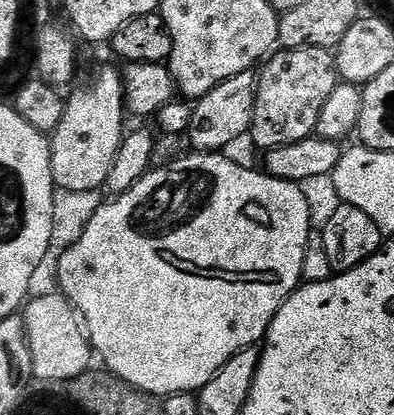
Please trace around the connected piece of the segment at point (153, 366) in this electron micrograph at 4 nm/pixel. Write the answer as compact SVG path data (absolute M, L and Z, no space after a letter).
M194 151L171 160L168 165L167 169L151 168L149 173L142 176L140 183L99 207L85 228L84 235L80 236L74 246L61 250L57 285L62 296L67 297L78 310L93 352L97 356L99 353L106 364L103 366L121 381L127 381L159 399L165 399L172 393L192 393L204 388L229 363L232 355L236 355L236 351L258 345L265 338L276 311L280 311L282 304L303 284L304 251L312 232L308 200L304 197L301 184L272 177L265 171L257 173L254 169L245 169L229 161L221 152Z

